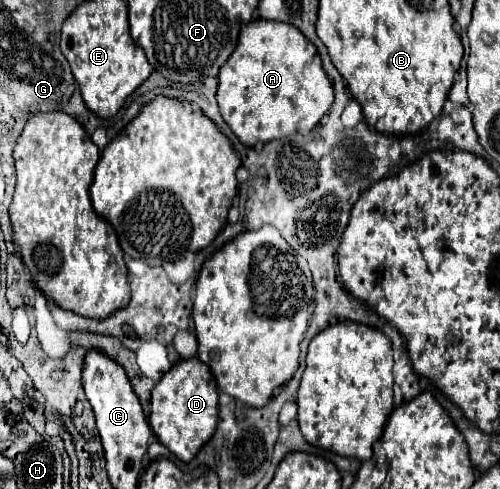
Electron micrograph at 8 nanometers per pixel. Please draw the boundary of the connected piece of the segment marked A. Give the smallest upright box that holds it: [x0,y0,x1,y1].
[216,19,334,147]

